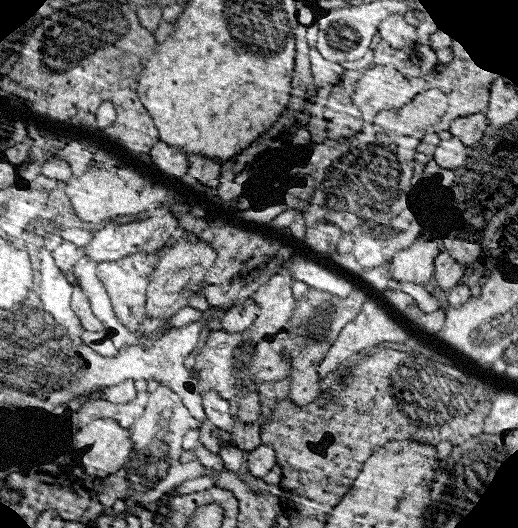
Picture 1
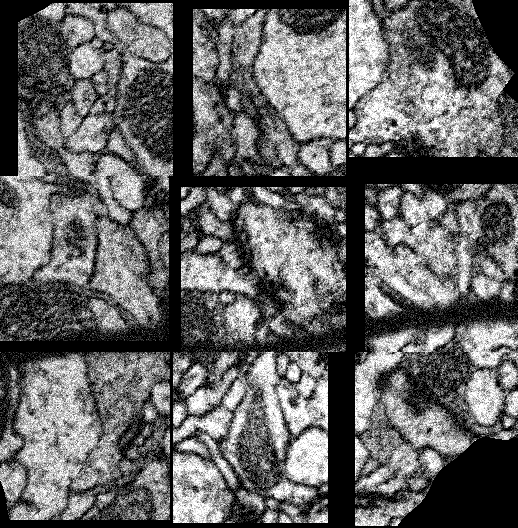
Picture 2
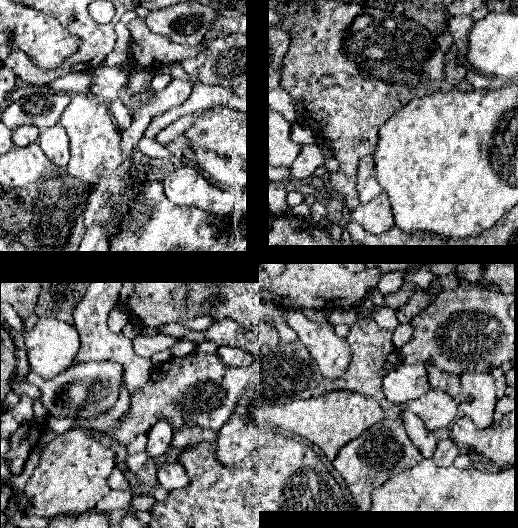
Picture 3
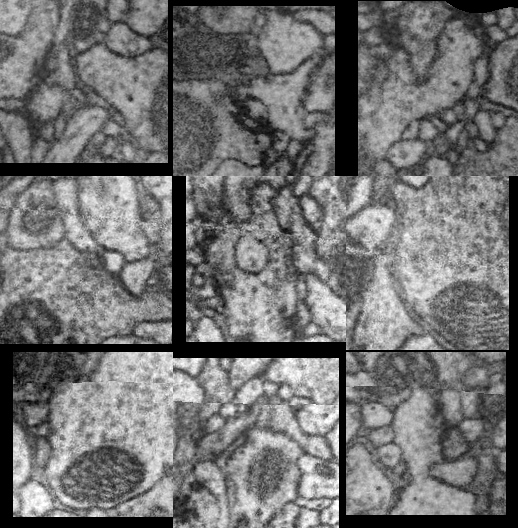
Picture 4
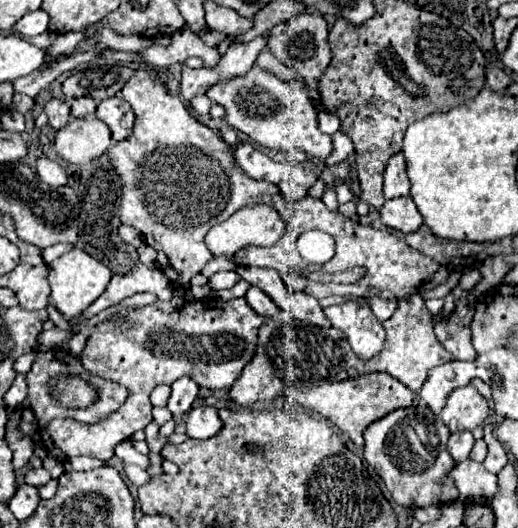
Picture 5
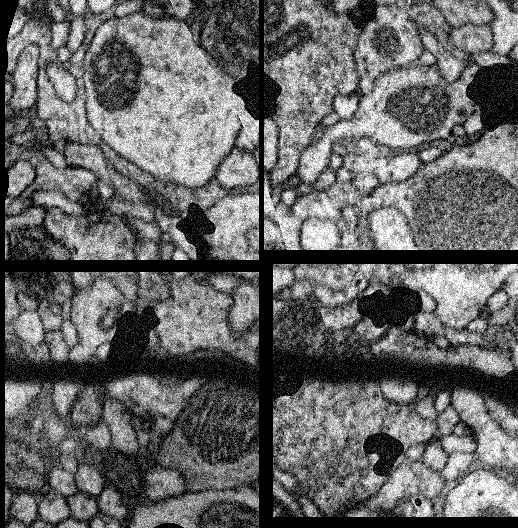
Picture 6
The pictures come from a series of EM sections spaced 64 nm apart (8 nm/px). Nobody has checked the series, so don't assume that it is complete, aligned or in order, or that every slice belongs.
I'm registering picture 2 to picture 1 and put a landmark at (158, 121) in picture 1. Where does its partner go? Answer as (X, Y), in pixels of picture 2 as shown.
(357, 92)

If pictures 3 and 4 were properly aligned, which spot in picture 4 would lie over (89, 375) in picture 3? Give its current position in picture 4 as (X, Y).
(315, 86)

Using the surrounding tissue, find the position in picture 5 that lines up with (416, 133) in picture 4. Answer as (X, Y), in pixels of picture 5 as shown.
(164, 397)

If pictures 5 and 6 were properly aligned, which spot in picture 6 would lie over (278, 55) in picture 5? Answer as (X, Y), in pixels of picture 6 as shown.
(409, 57)

